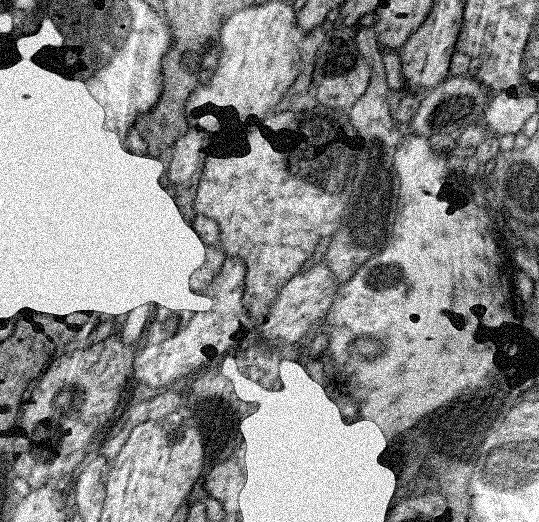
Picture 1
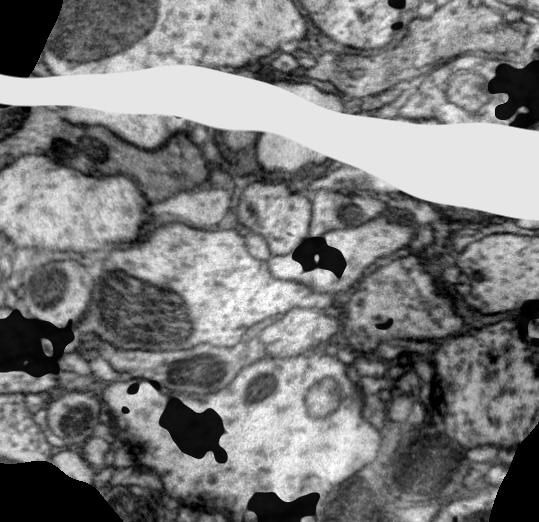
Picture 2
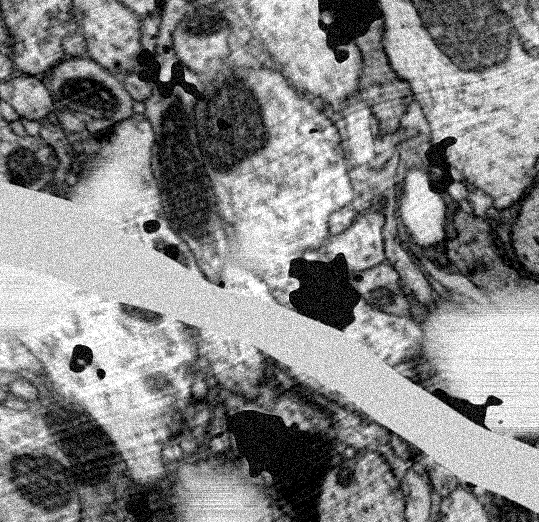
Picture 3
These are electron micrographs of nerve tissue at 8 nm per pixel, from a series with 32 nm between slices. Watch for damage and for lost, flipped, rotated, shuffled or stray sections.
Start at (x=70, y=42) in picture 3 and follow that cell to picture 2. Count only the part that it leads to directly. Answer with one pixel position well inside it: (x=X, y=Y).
(x=34, y=401)

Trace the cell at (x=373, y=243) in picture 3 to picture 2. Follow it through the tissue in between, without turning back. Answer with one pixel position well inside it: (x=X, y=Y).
(x=286, y=218)

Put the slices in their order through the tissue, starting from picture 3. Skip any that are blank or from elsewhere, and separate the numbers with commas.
3, 1, 2

